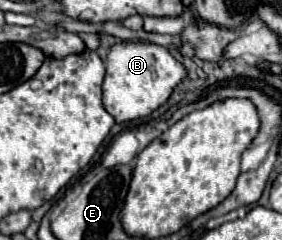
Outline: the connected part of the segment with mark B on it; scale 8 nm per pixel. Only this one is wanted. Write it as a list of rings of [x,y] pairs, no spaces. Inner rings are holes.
[[[118,42],[110,46],[105,65],[104,108],[118,124],[150,116],[156,108],[168,102],[174,88],[188,76],[184,64],[180,64],[164,46],[154,42]]]

